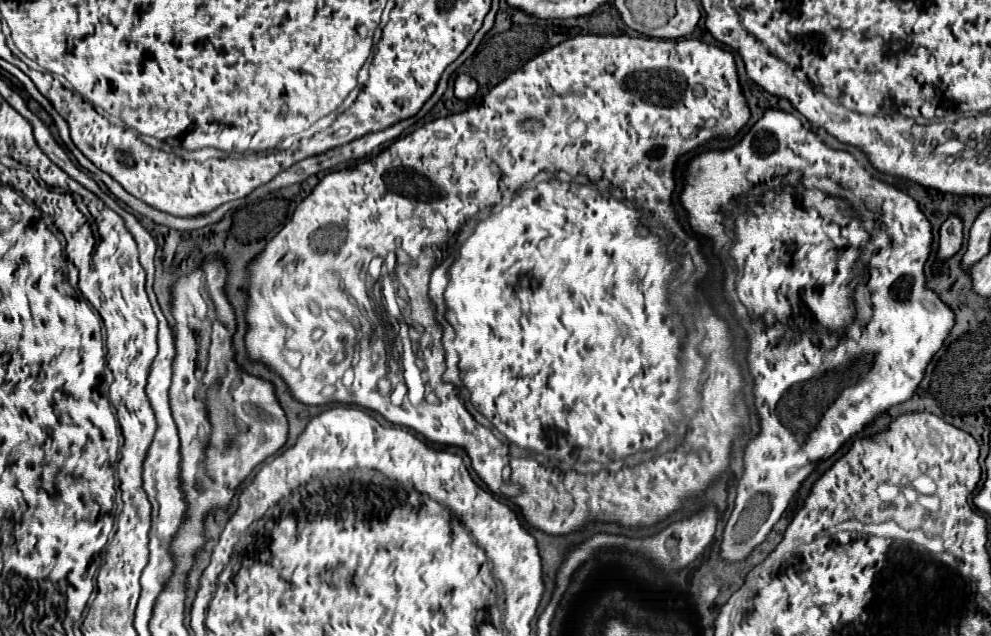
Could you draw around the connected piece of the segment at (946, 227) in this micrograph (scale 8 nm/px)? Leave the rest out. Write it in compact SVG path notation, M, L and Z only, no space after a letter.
M950 214L950 218L940 228L940 250L934 268L940 266L940 260L954 256L960 250L960 246L962 246L962 220L960 216Z

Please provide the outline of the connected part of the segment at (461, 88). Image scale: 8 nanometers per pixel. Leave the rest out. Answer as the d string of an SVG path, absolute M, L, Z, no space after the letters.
M460 74L460 76L456 78L456 82L454 82L454 94L456 94L458 100L468 100L468 98L472 98L472 96L476 94L476 90L478 90L478 84L476 84L476 80L474 80L472 76L468 76L468 74Z

